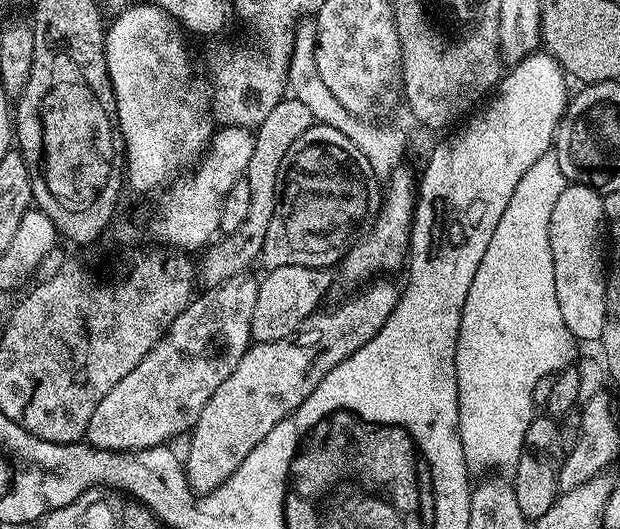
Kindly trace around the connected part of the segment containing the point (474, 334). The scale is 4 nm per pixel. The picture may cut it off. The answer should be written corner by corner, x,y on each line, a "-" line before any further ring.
554,150
546,152
529,166
504,214
501,214
501,222
497,222
493,238
489,238
489,250
485,250
485,258
481,258
481,266
477,266
477,275
473,277
473,286
469,286
469,298
465,298
455,369
459,395
459,437
463,457
472,473
487,474
498,470
507,474
515,469
521,458
525,430
529,430
537,415
533,398
537,382
546,376
555,376
574,361
571,359
575,356
577,341
569,334
569,326
565,326
561,318
561,306
557,306
557,286
553,286
553,250
549,240
550,219
557,199
568,183

